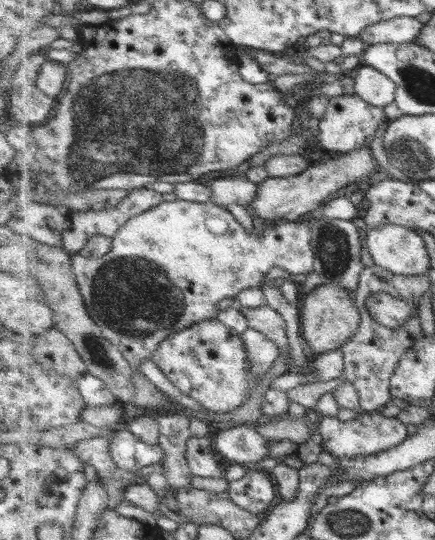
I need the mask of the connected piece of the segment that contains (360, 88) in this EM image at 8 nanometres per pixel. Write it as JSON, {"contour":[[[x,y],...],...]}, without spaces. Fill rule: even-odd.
{"contour":[[[365,65],[360,66],[354,78],[354,95],[383,108],[396,100],[397,86],[395,82],[378,69]]]}

